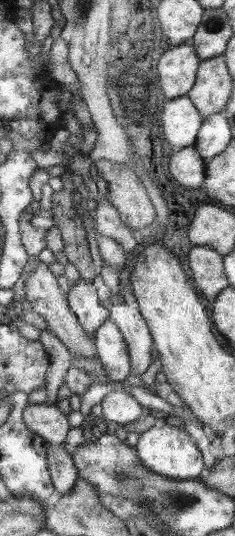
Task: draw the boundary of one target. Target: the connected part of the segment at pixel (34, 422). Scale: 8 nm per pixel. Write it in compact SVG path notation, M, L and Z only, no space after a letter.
M28 404L22 411L24 424L51 445L61 445L69 433L69 421L57 405Z

